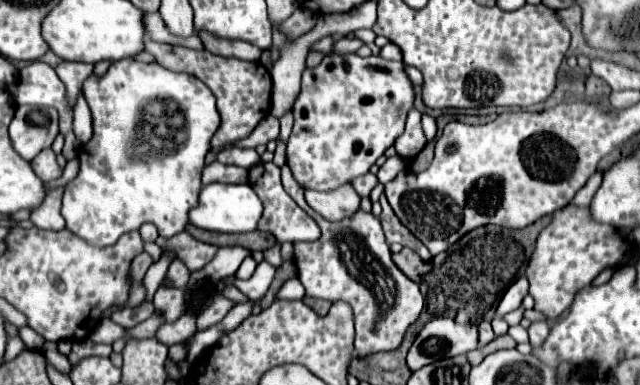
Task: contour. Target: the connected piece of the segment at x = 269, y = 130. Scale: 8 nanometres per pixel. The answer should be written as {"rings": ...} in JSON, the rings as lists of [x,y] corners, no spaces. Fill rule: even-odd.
{"rings":[[[268,116],[266,120],[262,120],[256,126],[256,130],[250,136],[246,136],[244,140],[238,140],[236,144],[230,144],[226,148],[234,148],[234,146],[240,146],[240,148],[256,148],[258,144],[268,144],[270,140],[276,140],[278,138],[278,132],[280,132],[278,118]]]}

